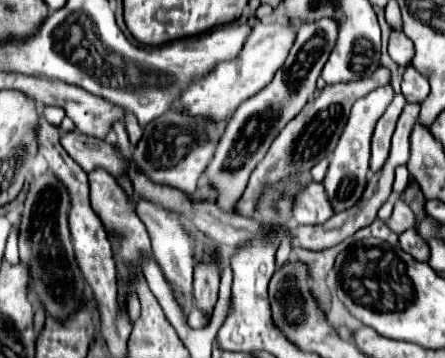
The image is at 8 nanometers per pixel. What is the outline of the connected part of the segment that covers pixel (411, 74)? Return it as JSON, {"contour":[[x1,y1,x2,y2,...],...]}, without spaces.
{"contour":[[409,65,405,69,401,89,403,89,403,95,407,97,407,103,421,103,429,95,429,77,417,71,413,65]]}

